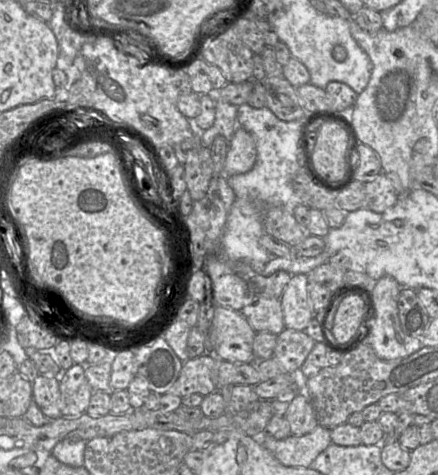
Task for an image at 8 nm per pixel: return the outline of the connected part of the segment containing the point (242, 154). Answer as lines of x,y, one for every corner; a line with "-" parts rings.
238,127
229,141
223,173
228,177
250,171
257,160
255,139
251,133

